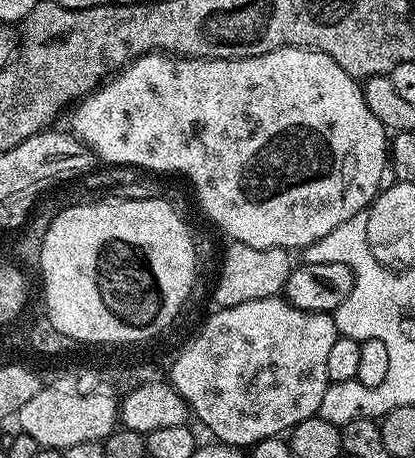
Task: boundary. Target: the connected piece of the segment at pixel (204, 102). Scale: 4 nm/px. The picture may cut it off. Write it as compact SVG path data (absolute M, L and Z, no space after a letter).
M278 48L269 54L261 54L260 56L250 56L249 58L241 58L240 60L189 60L186 56L169 56L161 52L150 52L147 56L138 56L126 65L122 70L116 71L102 86L95 89L94 92L84 96L70 109L71 125L69 131L72 136L76 136L83 144L86 144L96 157L104 165L114 166L117 164L132 164L134 168L145 168L148 172L161 174L165 168L179 168L185 172L191 172L191 176L195 178L195 182L199 185L199 192L202 192L203 202L207 206L208 212L214 216L219 223L227 228L228 232L234 232L235 236L239 236L240 242L245 246L257 246L258 248L285 248L288 250L302 250L313 242L317 242L321 238L325 238L325 234L329 234L329 230L333 230L337 226L341 226L341 222L345 222L349 218L353 218L353 214L364 211L379 195L381 189L381 174L388 171L389 168L389 133L381 122L377 122L377 117L373 114L373 110L369 110L369 106L365 104L363 97L363 89L360 81L354 76L345 74L345 70L341 70L341 66L337 66L337 62L333 62L333 58L329 58L329 54L321 54L315 52L311 48Z

